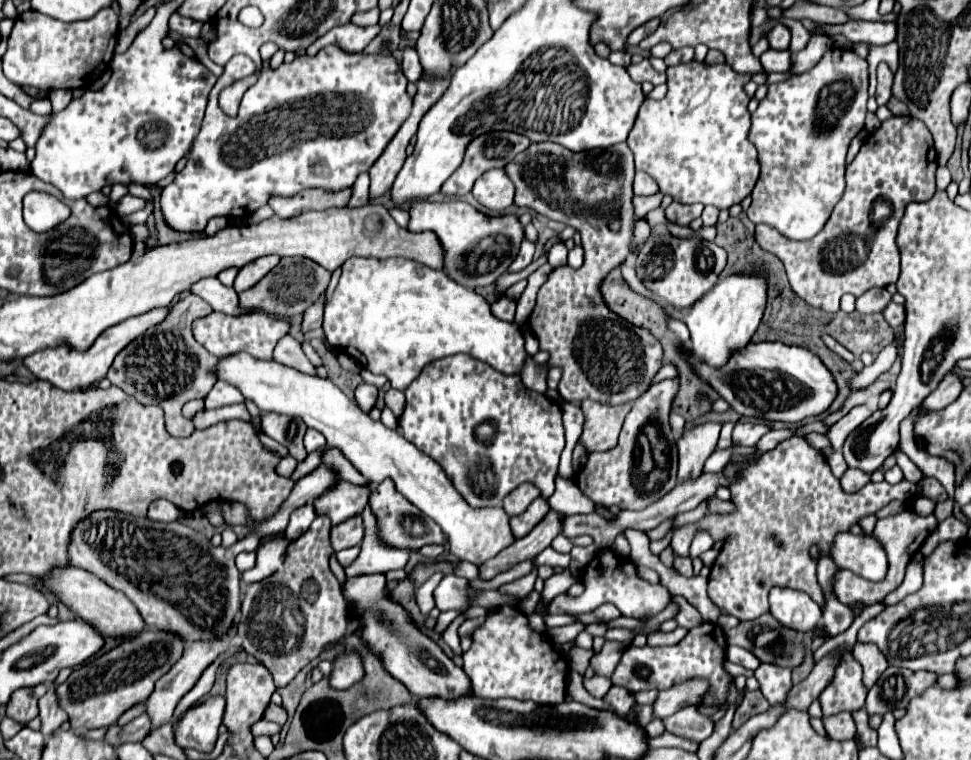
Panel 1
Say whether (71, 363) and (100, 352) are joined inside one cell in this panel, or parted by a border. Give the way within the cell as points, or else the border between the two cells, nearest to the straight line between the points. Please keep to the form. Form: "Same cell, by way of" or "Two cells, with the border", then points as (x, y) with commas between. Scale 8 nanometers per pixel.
Same cell, by way of (87, 360)

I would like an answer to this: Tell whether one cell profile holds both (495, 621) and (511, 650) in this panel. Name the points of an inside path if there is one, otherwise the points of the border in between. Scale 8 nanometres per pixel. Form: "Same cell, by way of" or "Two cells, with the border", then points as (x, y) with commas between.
Same cell, by way of (507, 636)

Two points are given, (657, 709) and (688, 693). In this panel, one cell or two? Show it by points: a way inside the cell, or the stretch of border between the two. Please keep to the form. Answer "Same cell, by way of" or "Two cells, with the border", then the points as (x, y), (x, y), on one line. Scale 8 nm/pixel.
Same cell, by way of (672, 702)

